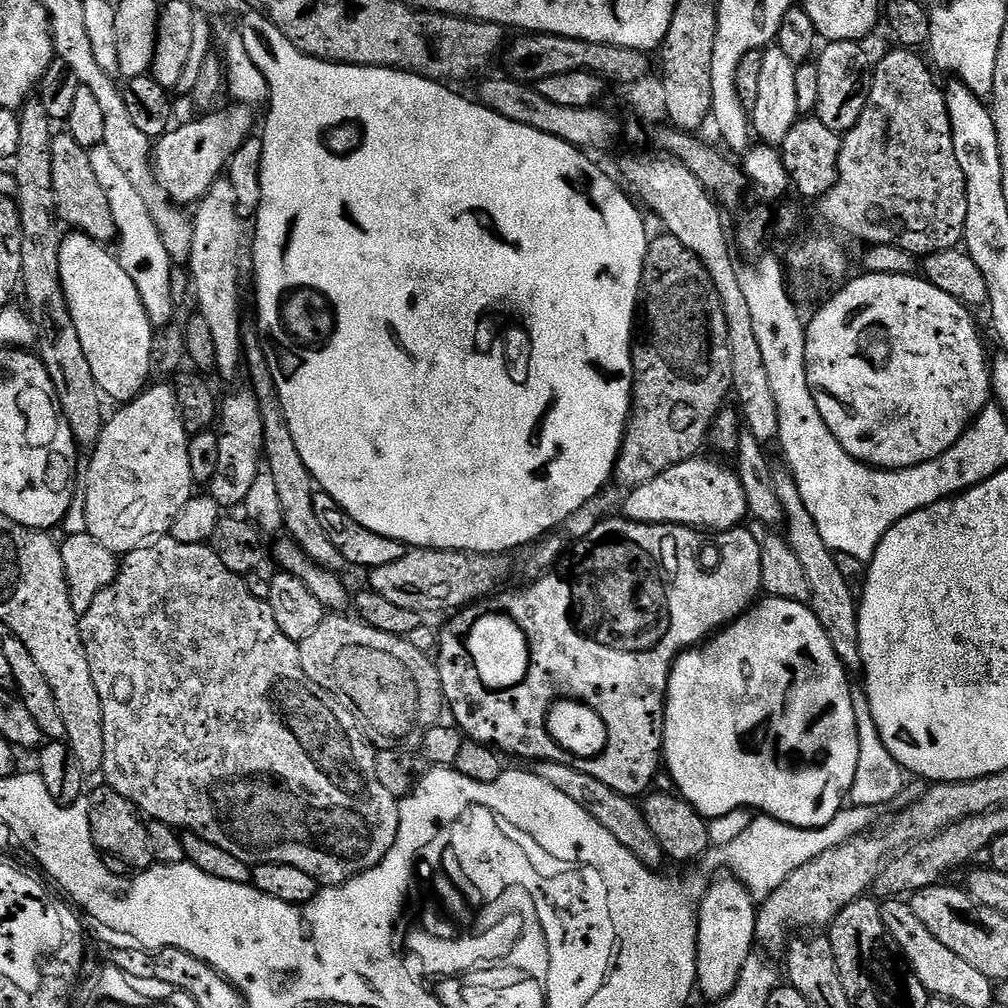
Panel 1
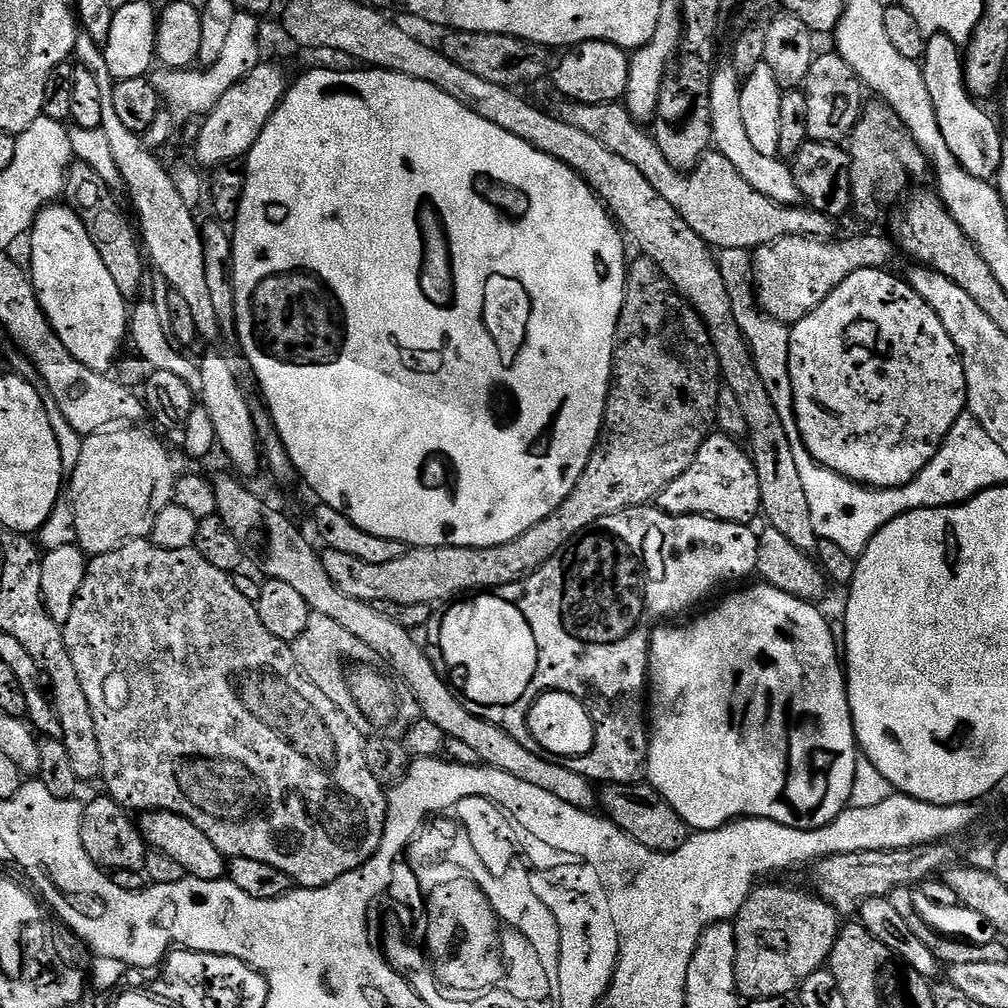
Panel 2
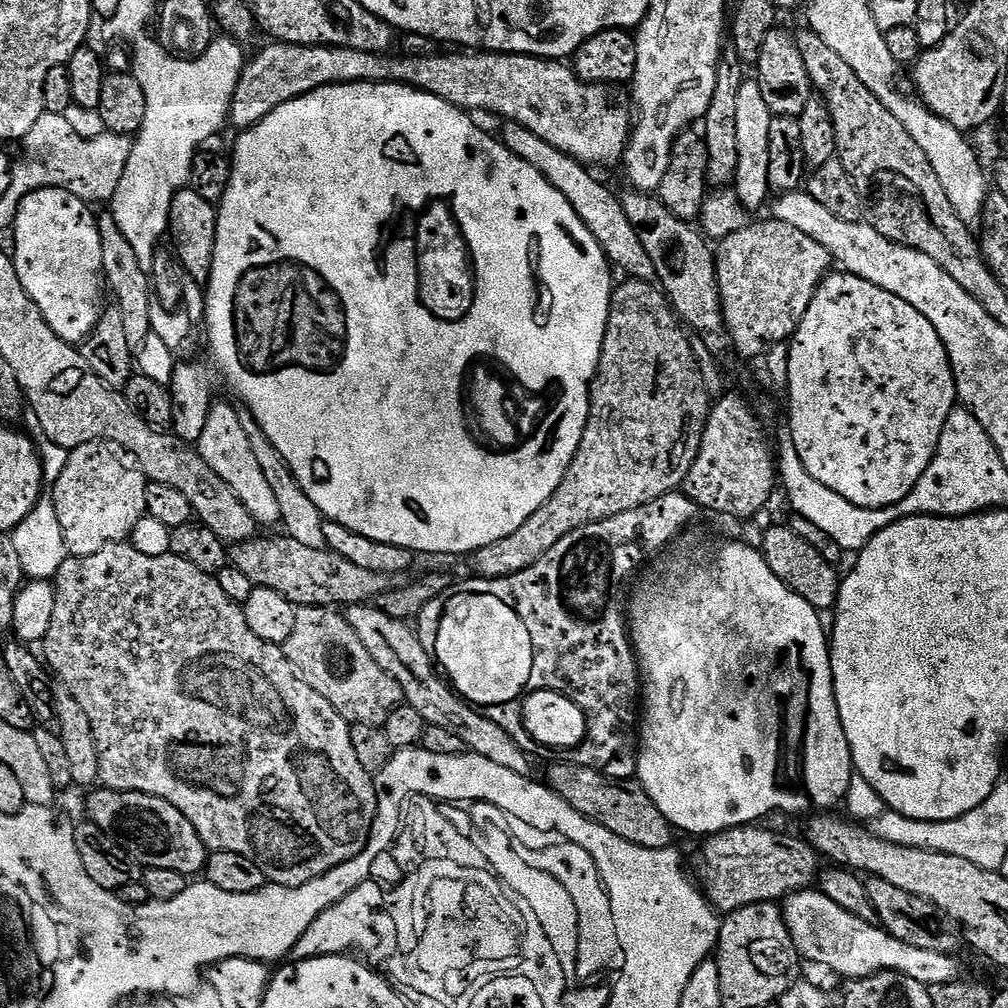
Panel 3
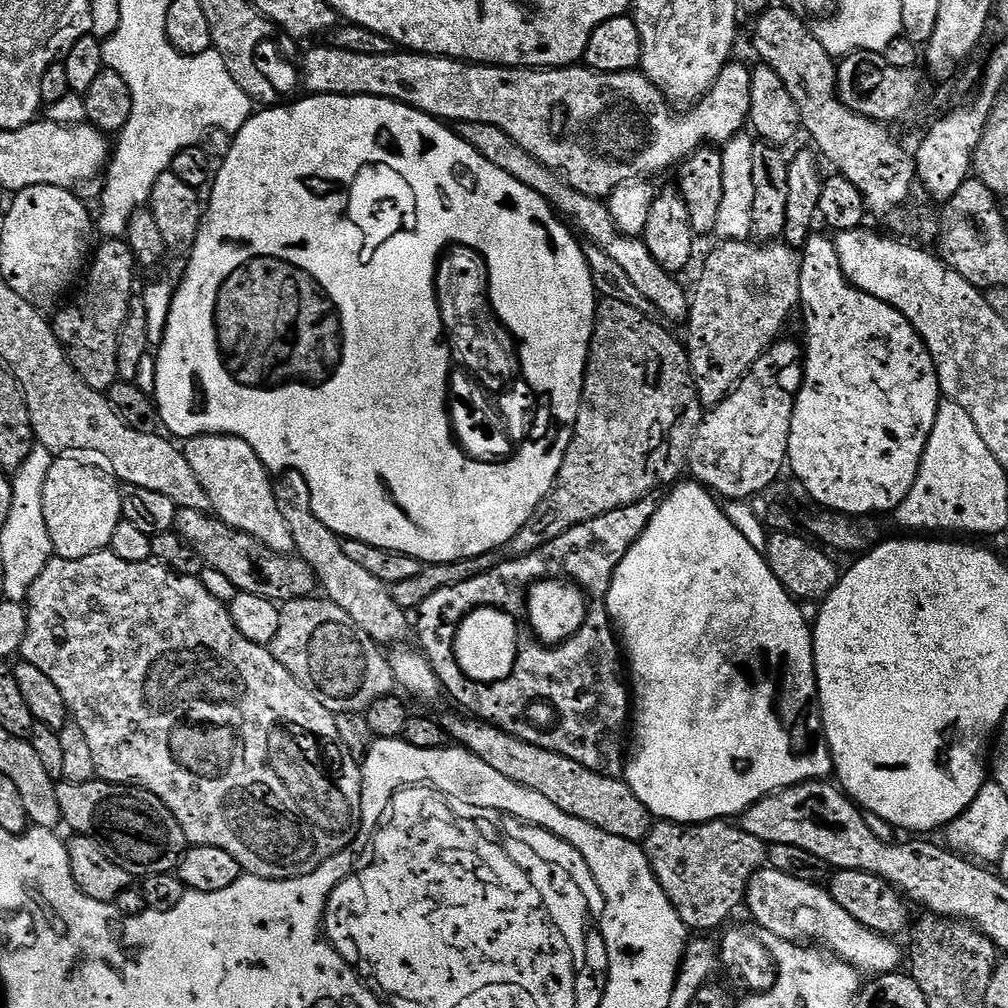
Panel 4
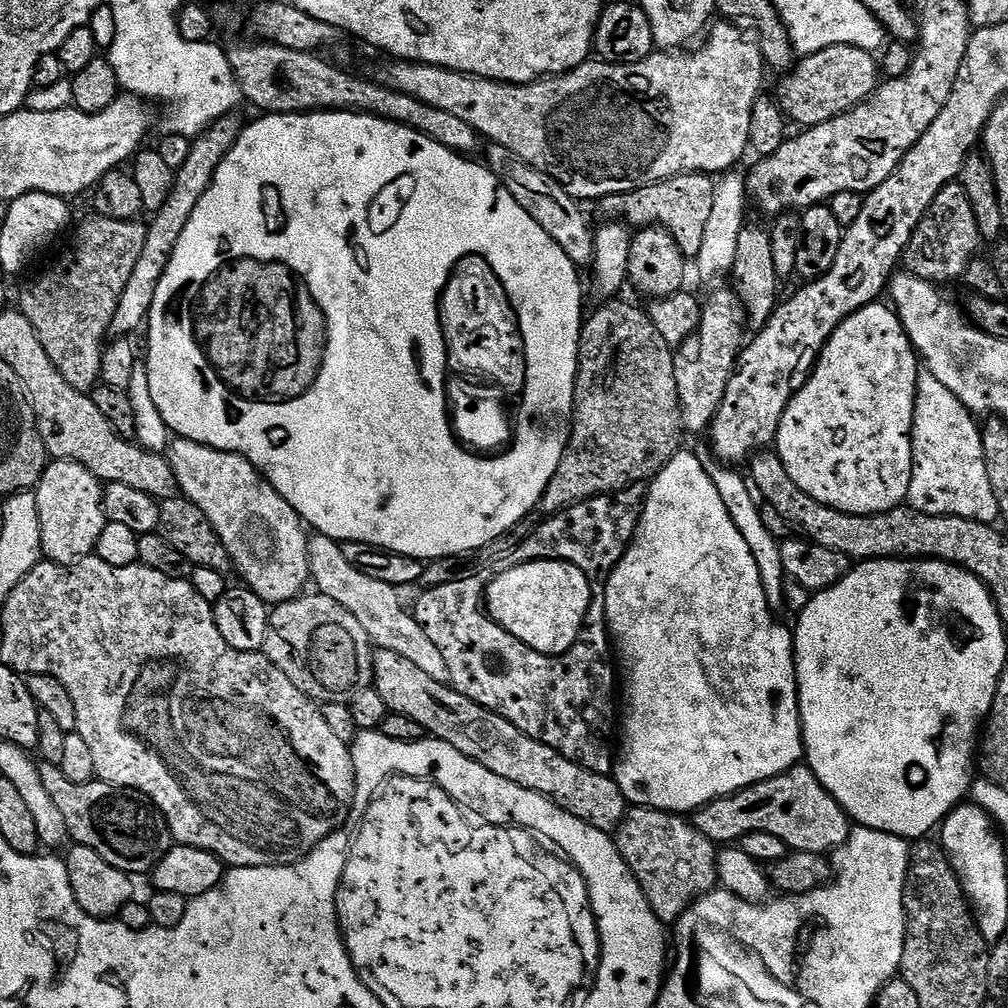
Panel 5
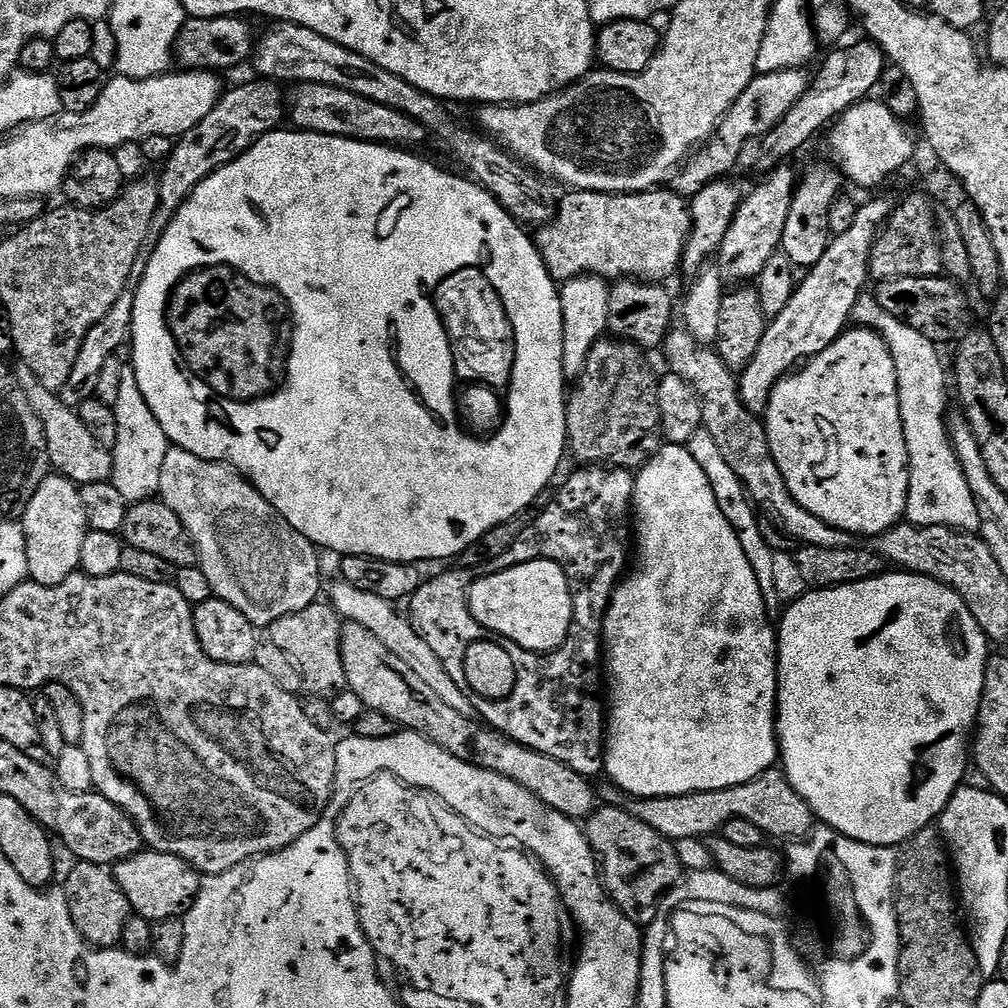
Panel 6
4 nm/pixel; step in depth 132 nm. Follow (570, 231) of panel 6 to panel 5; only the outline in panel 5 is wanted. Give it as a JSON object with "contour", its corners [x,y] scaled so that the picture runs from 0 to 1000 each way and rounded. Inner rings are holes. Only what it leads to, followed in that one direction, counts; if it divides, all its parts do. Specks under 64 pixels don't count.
{"contour":[[[702,173],[670,175],[628,190],[621,190],[618,194],[601,194],[597,205],[607,213],[604,215],[614,216],[620,223],[631,228],[648,224],[662,226],[677,252],[681,256],[688,256],[692,248],[696,248],[696,235],[704,216],[704,207],[708,205],[709,188],[710,179]]]}

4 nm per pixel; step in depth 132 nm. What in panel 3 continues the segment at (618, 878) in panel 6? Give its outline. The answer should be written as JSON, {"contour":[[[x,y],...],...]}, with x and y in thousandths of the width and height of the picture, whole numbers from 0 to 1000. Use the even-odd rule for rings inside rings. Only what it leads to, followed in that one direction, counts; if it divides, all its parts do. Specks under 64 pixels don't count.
{"contour":[[[735,819],[709,826],[697,834],[690,849],[689,872],[711,906],[731,905],[745,897],[774,895],[787,885],[805,882],[815,864],[815,850],[801,832],[777,837],[758,819]]]}

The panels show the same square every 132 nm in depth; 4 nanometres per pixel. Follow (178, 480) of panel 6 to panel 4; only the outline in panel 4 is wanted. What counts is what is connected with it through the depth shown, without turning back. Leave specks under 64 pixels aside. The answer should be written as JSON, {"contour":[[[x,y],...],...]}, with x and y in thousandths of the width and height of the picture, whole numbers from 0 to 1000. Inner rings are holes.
{"contour":[[[194,431],[184,437],[187,438],[181,440],[183,453],[196,478],[200,478],[200,486],[204,486],[208,494],[214,515],[256,534],[259,540],[268,542],[268,546],[289,549],[292,530],[288,530],[288,522],[284,522],[284,514],[280,514],[276,498],[272,498],[271,473],[250,443],[235,433]]]}

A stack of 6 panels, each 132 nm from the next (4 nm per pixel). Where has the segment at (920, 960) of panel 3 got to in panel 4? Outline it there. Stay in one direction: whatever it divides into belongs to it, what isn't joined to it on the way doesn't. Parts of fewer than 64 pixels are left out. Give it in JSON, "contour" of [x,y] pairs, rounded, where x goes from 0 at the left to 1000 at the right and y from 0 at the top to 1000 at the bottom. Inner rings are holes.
{"contour":[[[759,859],[744,871],[741,901],[757,924],[771,928],[773,932],[809,935],[850,962],[880,966],[894,959],[893,940],[885,937],[889,935],[871,925],[864,925],[843,911],[843,907],[839,907],[839,903],[835,903],[835,899],[831,899],[831,895],[827,895],[825,888],[813,876],[796,875],[796,871],[784,871],[784,867],[776,867],[776,863]]]}

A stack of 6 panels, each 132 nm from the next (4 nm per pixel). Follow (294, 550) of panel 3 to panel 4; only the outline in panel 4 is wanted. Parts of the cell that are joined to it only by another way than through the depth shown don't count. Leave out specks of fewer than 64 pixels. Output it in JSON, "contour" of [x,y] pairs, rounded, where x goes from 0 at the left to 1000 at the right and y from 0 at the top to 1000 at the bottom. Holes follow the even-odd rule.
{"contour":[[[181,504],[175,510],[174,527],[192,542],[205,563],[219,566],[231,577],[235,587],[256,589],[265,595],[285,597],[301,595],[314,586],[315,576],[312,565],[303,556],[293,550],[283,550],[268,546],[256,534],[238,528],[234,524],[215,516],[213,511]]]}

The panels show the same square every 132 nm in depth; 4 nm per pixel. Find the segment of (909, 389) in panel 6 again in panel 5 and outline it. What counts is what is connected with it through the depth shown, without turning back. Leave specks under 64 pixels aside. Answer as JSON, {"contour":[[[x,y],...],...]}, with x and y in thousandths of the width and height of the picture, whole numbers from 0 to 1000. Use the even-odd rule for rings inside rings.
{"contour":[[[914,368],[904,432],[905,473],[900,494],[904,504],[928,512],[962,514],[982,521],[992,516],[990,494],[986,494],[986,486],[982,486],[982,470],[978,470],[972,427],[969,414],[954,403],[954,399],[950,399],[927,371]]]}

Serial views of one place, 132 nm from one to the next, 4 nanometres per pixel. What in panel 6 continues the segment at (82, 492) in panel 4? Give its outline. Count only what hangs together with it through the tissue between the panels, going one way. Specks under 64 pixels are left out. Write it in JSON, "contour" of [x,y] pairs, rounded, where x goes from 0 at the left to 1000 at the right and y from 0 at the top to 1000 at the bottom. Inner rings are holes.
{"contour":[[[49,470],[42,482],[38,482],[34,494],[30,494],[22,519],[26,530],[26,558],[31,578],[58,581],[58,577],[65,577],[65,573],[79,566],[81,538],[85,538],[89,525],[85,502],[81,502],[79,484],[72,476],[59,470]]]}

